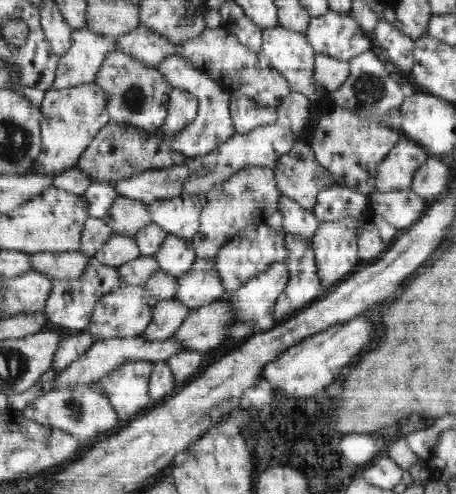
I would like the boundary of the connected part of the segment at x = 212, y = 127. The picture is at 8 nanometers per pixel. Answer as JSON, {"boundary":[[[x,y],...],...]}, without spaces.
{"boundary":[[[178,54],[167,56],[163,62],[157,64],[157,69],[163,73],[164,78],[173,88],[185,90],[195,95],[198,100],[198,112],[187,128],[183,128],[175,135],[162,135],[167,147],[187,155],[187,158],[201,157],[213,152],[217,146],[227,142],[236,133],[229,110],[229,94],[231,92],[213,81],[203,70],[194,68],[186,58],[178,56]]]}

